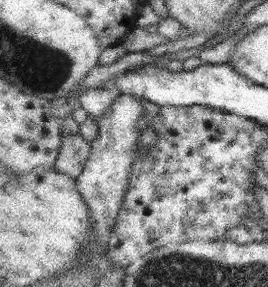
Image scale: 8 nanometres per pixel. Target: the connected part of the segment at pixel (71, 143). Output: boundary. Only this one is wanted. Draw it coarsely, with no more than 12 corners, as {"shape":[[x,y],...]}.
{"shape":[[71,115],[54,169],[77,179],[89,162],[92,142]]}

